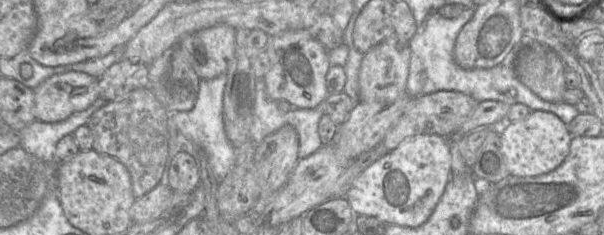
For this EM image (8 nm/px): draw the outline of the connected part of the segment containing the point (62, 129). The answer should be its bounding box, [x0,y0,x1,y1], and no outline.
[18,98,106,161]

